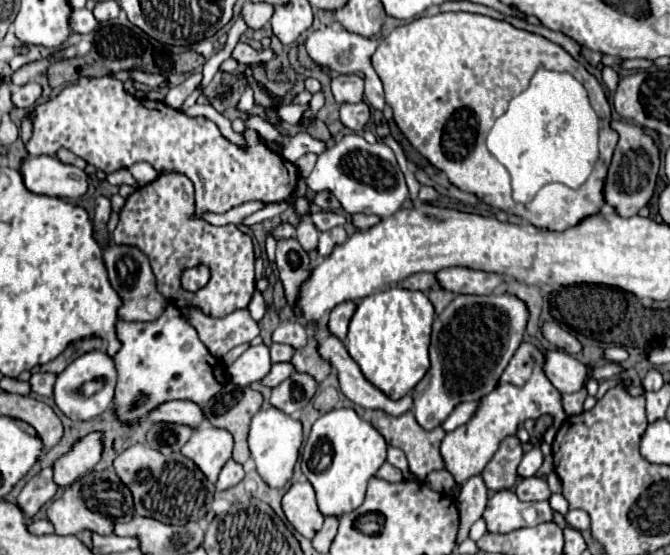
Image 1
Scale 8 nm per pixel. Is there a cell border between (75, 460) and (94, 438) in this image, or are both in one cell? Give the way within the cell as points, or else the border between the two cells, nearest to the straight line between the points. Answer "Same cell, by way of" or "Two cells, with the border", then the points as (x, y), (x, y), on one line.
Same cell, by way of (83, 447)

